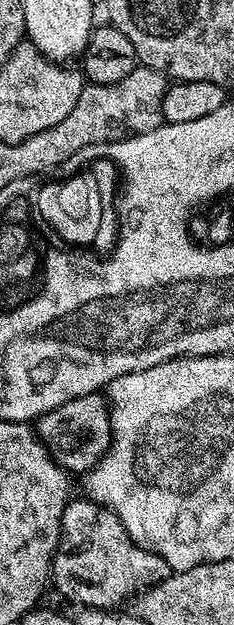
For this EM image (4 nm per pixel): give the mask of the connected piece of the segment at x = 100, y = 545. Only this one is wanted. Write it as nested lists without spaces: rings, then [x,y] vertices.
[[[89,497],[82,499],[71,498],[62,514],[62,537],[58,540],[58,552],[54,556],[52,568],[52,583],[66,599],[71,599],[74,605],[83,607],[104,607],[118,609],[123,606],[125,599],[133,600],[148,587],[155,587],[161,579],[172,574],[168,561],[162,555],[152,553],[143,547],[137,547],[128,537],[128,529],[108,508],[101,507]]]

